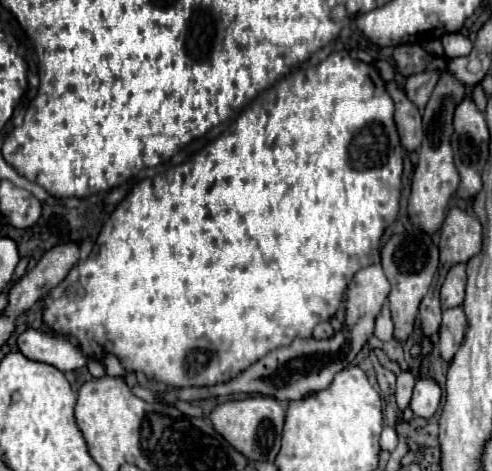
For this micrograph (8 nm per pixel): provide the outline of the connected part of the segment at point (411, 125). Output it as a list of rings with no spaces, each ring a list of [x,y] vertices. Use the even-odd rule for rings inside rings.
[[[395,80],[387,82],[387,92],[391,94],[395,102],[395,124],[401,136],[401,144],[413,152],[419,148],[421,138],[423,138],[423,128],[421,128],[421,112],[419,108],[405,96],[405,90],[397,86]]]

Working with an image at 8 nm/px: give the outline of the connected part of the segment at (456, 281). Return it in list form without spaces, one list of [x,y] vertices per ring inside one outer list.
[[[455,264],[447,272],[447,278],[445,278],[443,286],[441,286],[441,306],[443,308],[461,306],[463,298],[465,298],[465,284],[467,284],[465,264]]]

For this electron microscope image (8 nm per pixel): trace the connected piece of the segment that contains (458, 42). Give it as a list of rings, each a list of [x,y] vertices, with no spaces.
[[[445,34],[441,38],[441,44],[445,48],[445,56],[447,58],[455,58],[455,56],[467,56],[473,50],[473,44],[469,42],[469,38],[461,36],[461,34]]]

